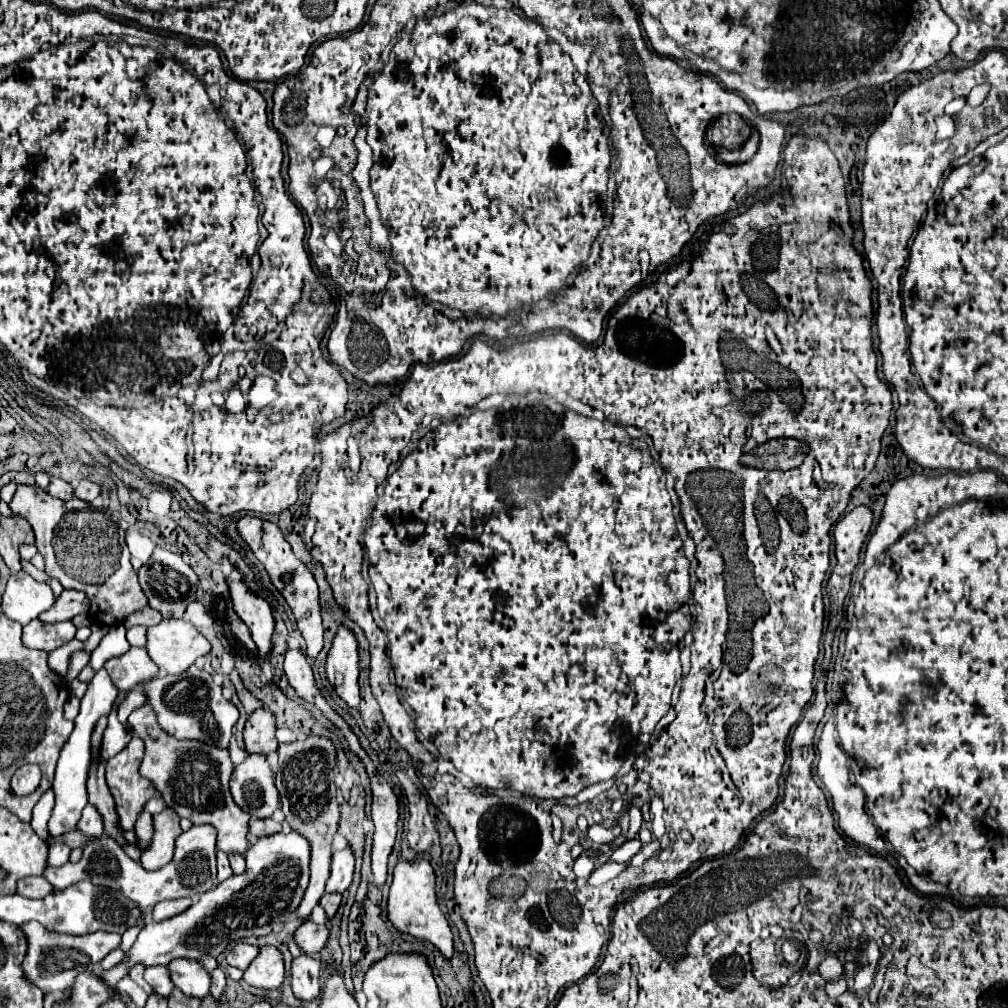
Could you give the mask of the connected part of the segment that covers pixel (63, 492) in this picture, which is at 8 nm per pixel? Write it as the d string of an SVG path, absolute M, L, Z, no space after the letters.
M51 477L51 483L47 487L47 493L53 495L53 497L57 497L57 499L61 499L61 501L69 501L73 497L71 485L67 481L59 479L59 477Z

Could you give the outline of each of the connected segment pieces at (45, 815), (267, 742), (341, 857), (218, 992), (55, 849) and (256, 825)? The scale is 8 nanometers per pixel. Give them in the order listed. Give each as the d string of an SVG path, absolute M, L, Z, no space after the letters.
M49 789L49 791L39 799L39 803L35 805L35 809L33 809L33 819L29 821L31 827L33 827L33 831L35 831L41 839L47 839L47 837L49 837L47 821L49 821L53 803L55 803L55 797L53 797L53 791Z
M257 709L255 713L251 713L243 729L243 739L245 739L247 753L267 755L271 751L277 751L273 713L265 709Z
M345 847L343 851L335 851L331 861L331 875L327 879L325 891L345 893L345 889L351 885L351 879L353 879L353 867L355 867L355 859L349 847Z
M217 967L217 969L213 971L211 995L215 997L215 1001L217 1001L217 1003L221 1003L223 995L225 995L225 973L223 973L223 967Z
M53 845L49 849L47 867L61 867L61 865L69 863L69 855L71 855L71 847L67 847L67 845Z
M251 819L249 821L249 833L255 837L265 837L265 835L275 835L281 831L281 823L273 819Z

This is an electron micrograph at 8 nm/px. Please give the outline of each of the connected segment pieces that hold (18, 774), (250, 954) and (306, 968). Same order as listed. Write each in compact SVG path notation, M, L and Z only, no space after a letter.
M25 765L19 767L13 775L13 793L15 795L29 795L39 787L41 771L37 765Z
M239 943L239 945L235 945L235 947L227 953L227 963L229 963L231 967L237 967L237 969L245 971L257 955L259 955L259 947L257 947L257 945Z
M299 955L291 967L291 987L297 999L313 1001L321 995L321 961L311 955Z

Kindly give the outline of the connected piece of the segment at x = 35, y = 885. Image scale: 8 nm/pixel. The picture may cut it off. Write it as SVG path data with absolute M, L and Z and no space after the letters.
M29 877L29 879L21 879L17 885L17 895L21 897L43 897L45 893L53 891L53 887L49 887L49 883L43 877Z

